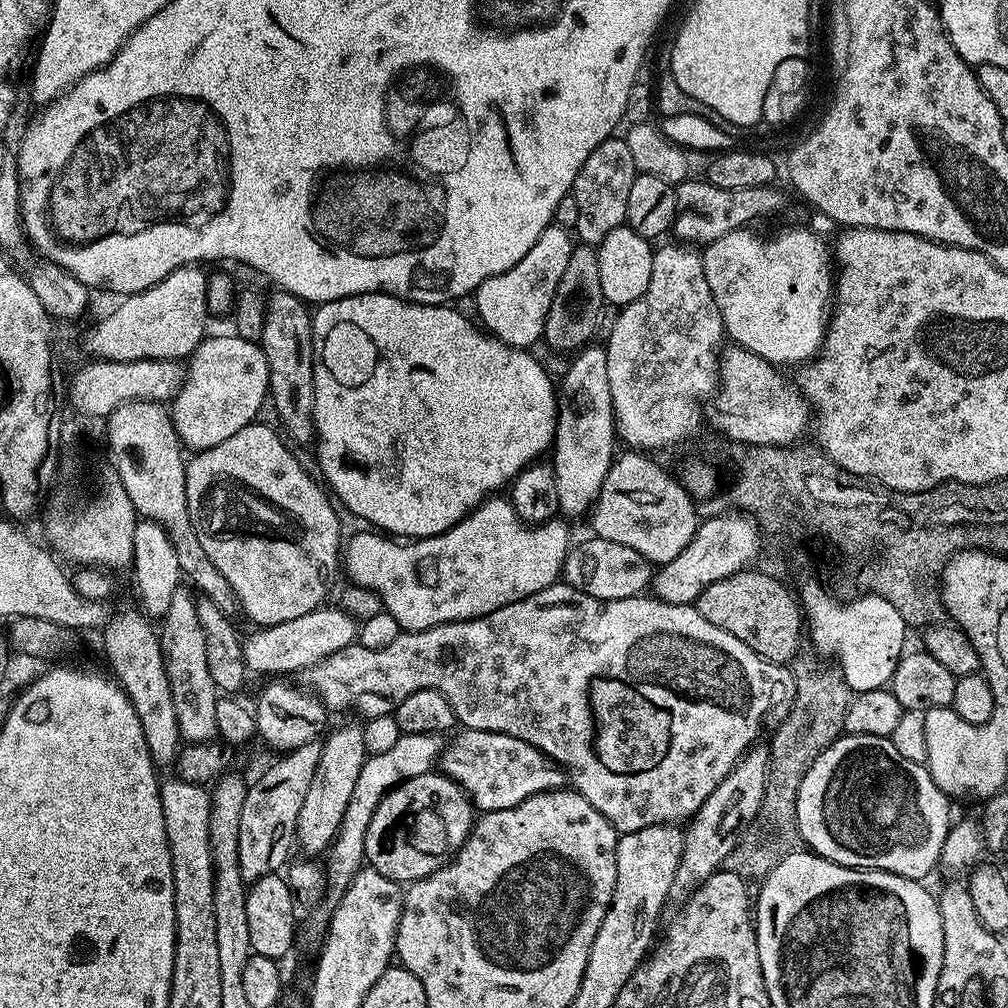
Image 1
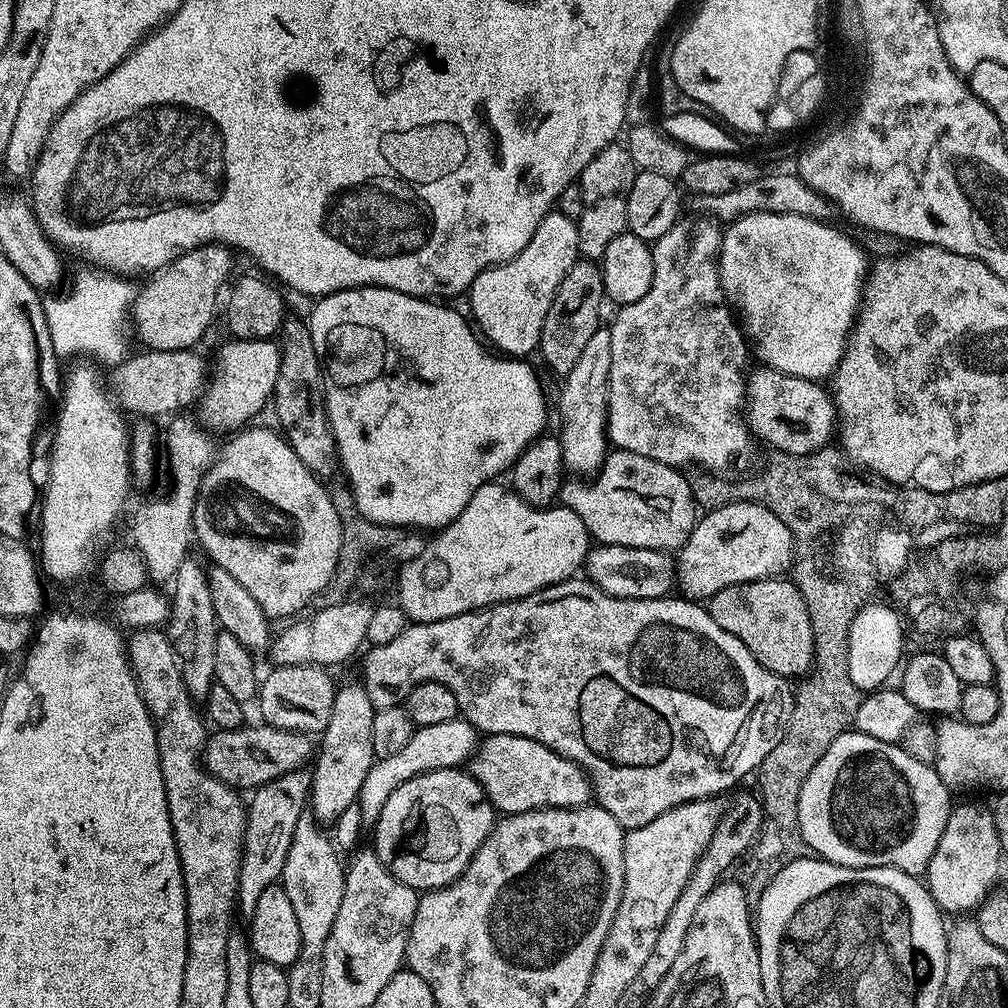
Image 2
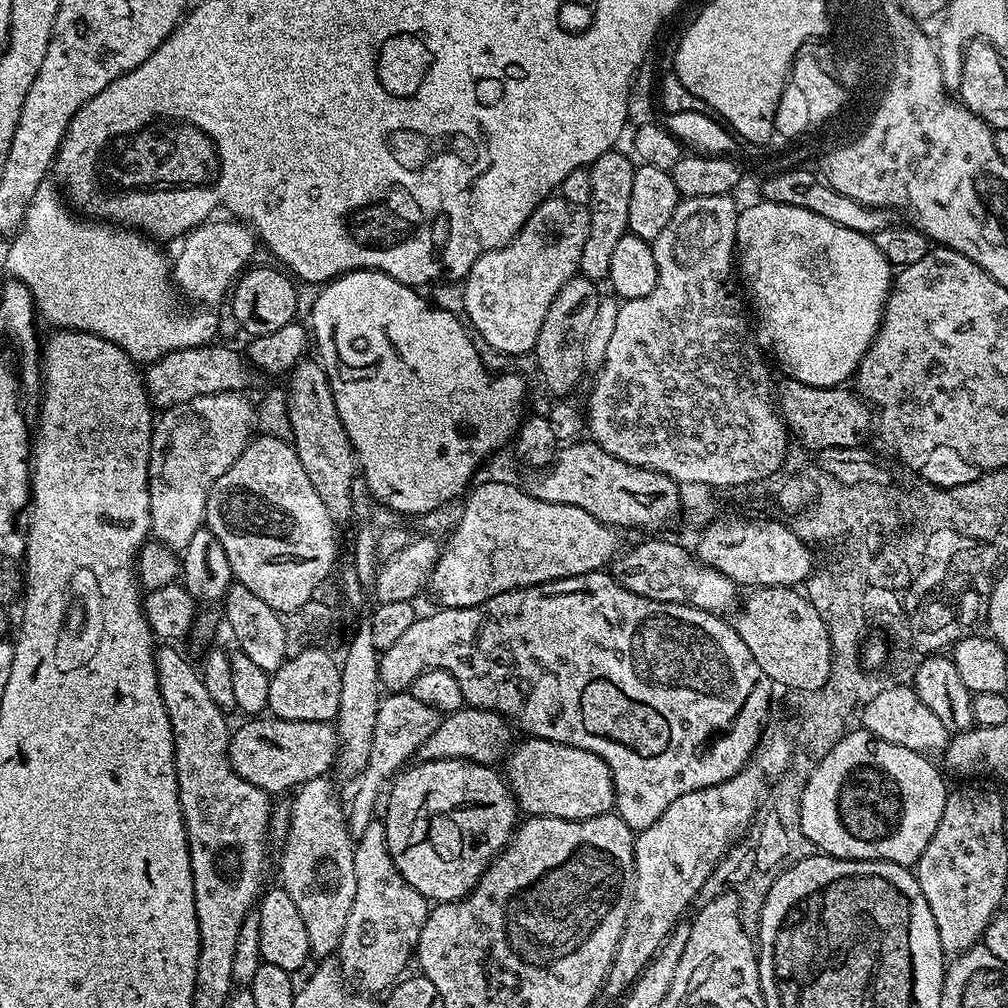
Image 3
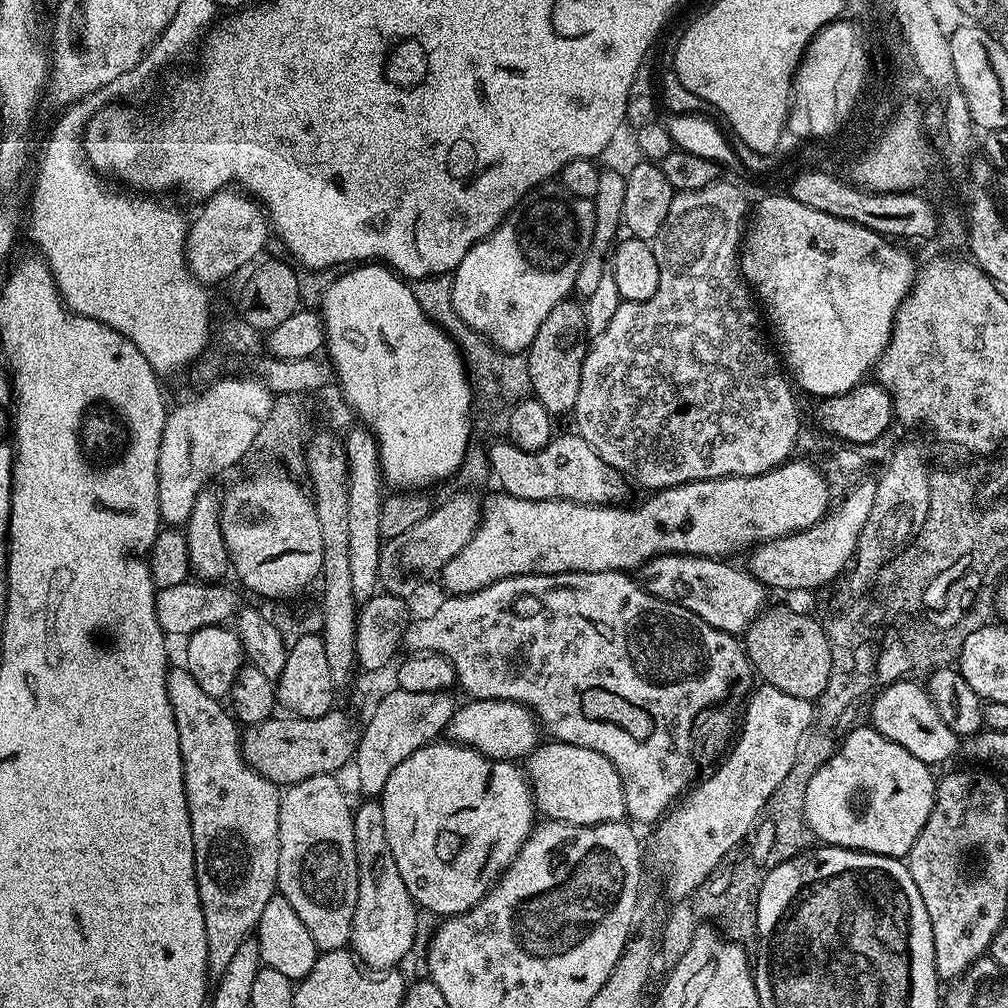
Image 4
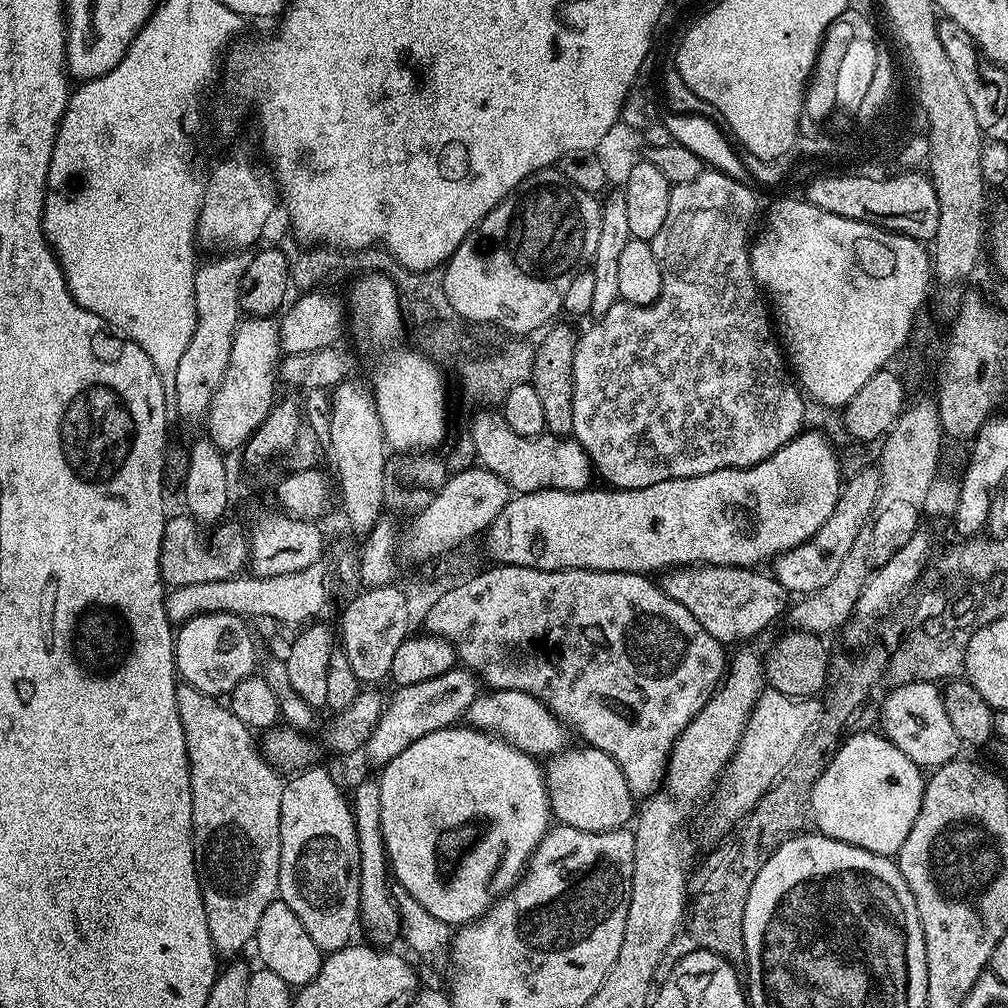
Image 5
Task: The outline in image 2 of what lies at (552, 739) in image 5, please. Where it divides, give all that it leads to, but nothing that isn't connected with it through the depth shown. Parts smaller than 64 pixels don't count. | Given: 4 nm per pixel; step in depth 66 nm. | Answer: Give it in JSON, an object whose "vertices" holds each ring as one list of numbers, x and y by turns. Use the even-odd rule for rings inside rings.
{"vertices":[[457,718,450,722,434,722,434,726,417,727,404,747,388,757,377,759,366,774,354,805,360,812,361,825,375,825,382,814,382,806,386,806,386,798,390,798,390,794,394,794,402,782,410,782,410,778,421,776,424,772,461,767,471,761,477,747,478,731,469,720]]}

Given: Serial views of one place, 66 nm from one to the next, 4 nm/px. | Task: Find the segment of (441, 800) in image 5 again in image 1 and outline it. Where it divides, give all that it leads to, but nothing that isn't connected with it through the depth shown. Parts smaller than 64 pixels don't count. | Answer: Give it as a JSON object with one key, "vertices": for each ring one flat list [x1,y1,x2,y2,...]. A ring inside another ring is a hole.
{"vertices":[[433,770,391,788,366,830,365,861,397,882,421,880,448,863,472,832,474,805,448,776]]}

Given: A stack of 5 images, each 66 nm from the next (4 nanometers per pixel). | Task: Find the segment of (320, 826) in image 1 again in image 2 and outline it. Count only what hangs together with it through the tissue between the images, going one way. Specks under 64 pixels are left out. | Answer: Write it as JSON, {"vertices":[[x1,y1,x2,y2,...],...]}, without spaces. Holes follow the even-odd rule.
{"vertices":[[350,682,342,687,339,688,339,690,336,690,334,693,334,700,333,700,333,708,331,710,331,716,330,720,325,727,325,729,322,731,320,739,322,739,321,744,318,744,318,751,314,760,314,763,316,762,316,766,312,768,312,784,311,784,311,790,309,792,309,807,311,810,311,813,314,815,314,817,317,819,317,821,320,821,321,823,328,824,333,823,338,817,341,816,342,813,345,812,346,809,351,808,355,805,355,801,357,798,358,793,360,793,360,790,362,788,362,783,366,780,366,774,369,773,370,769,373,767,376,761,376,757,373,752,373,742,372,742,372,726,373,726,373,720,374,720,374,714,376,709,373,706,373,703,370,702,369,695,366,694,365,688,363,683,357,682]]}

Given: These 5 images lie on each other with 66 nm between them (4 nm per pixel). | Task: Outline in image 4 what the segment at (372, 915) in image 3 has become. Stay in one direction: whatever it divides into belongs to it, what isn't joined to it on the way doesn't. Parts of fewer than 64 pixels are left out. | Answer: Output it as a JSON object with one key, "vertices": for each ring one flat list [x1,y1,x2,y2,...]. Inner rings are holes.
{"vertices":[[364,798,361,801,360,805,358,803,355,805,352,813,358,858,358,902,352,919,350,948,369,969,392,970,397,967,396,963,399,960,407,958,408,951,416,940,418,905,406,890,406,882,402,882,402,874,398,874,398,862,394,862,394,854,390,854,390,842,386,838,386,814,382,814,379,799]]}

